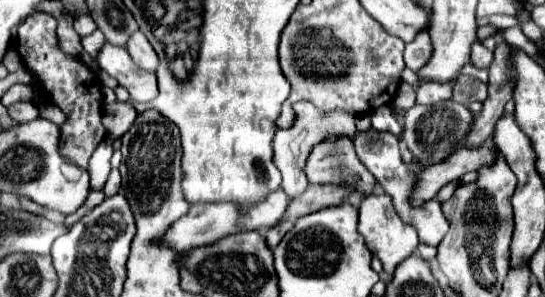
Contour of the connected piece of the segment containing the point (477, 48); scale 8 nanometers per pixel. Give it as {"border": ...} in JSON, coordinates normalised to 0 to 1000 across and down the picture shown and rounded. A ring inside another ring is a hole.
{"border":[[[873,138],[870,158],[866,158],[866,219],[870,219],[873,232],[895,232],[899,212],[903,212],[903,172],[888,165],[884,145]]]}

